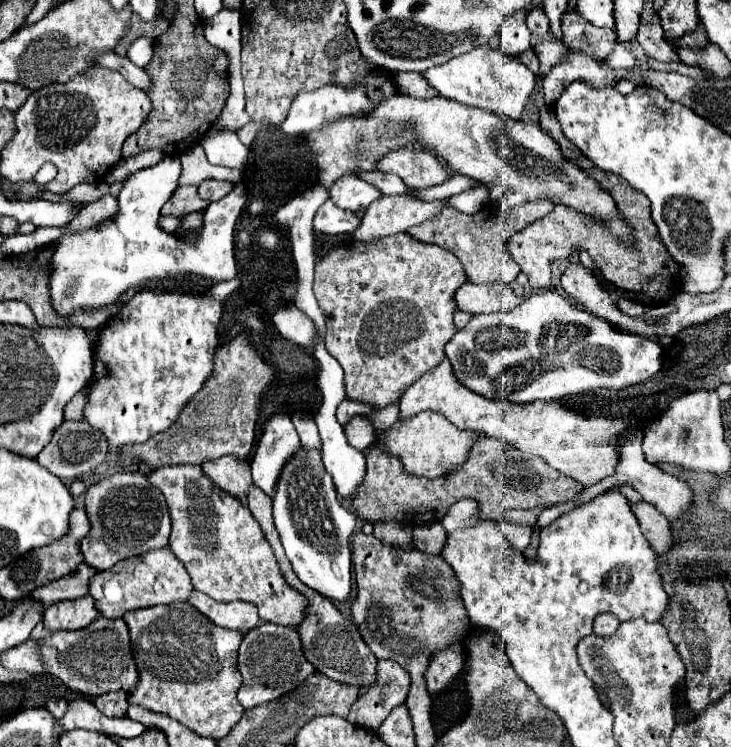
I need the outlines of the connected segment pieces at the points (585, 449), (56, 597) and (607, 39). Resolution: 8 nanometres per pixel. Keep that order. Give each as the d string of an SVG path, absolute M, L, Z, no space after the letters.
M447 358L413 382L399 400L399 420L413 418L425 410L441 412L451 424L457 424L457 428L483 432L485 436L513 444L521 452L541 456L545 464L577 480L583 488L591 488L603 478L613 476L613 464L617 464L617 438L621 432L641 430L633 420L583 416L557 402L535 400L529 404L513 404L509 400L483 398L457 382Z
M83 562L73 574L37 588L37 592L33 592L31 598L41 602L43 606L49 606L49 604L55 604L61 600L81 598L81 596L89 594L89 580L95 576L95 572L97 572L95 568L91 568Z
M577 10L565 12L561 16L561 30L563 30L561 42L567 48L585 52L597 62L605 60L617 44L617 32L613 28L597 28L589 24L589 20L579 16Z

